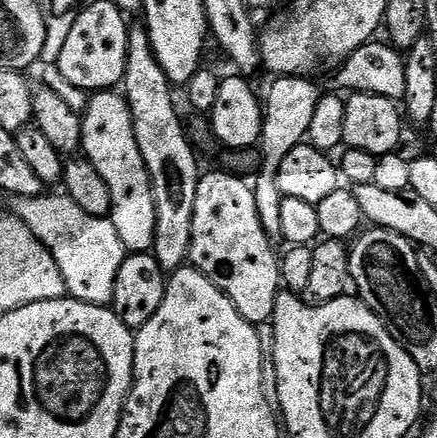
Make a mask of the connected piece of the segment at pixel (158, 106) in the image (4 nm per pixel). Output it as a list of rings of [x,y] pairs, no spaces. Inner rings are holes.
[[[131,25],[128,31],[128,60],[121,89],[130,109],[128,116],[134,125],[140,156],[144,156],[152,200],[156,204],[156,232],[152,253],[163,271],[173,272],[187,265],[190,256],[192,216],[196,208],[196,188],[200,177],[198,158],[186,139],[186,130],[182,127],[181,120],[178,119],[174,94],[170,91],[173,90],[172,83],[152,52],[145,25]]]

